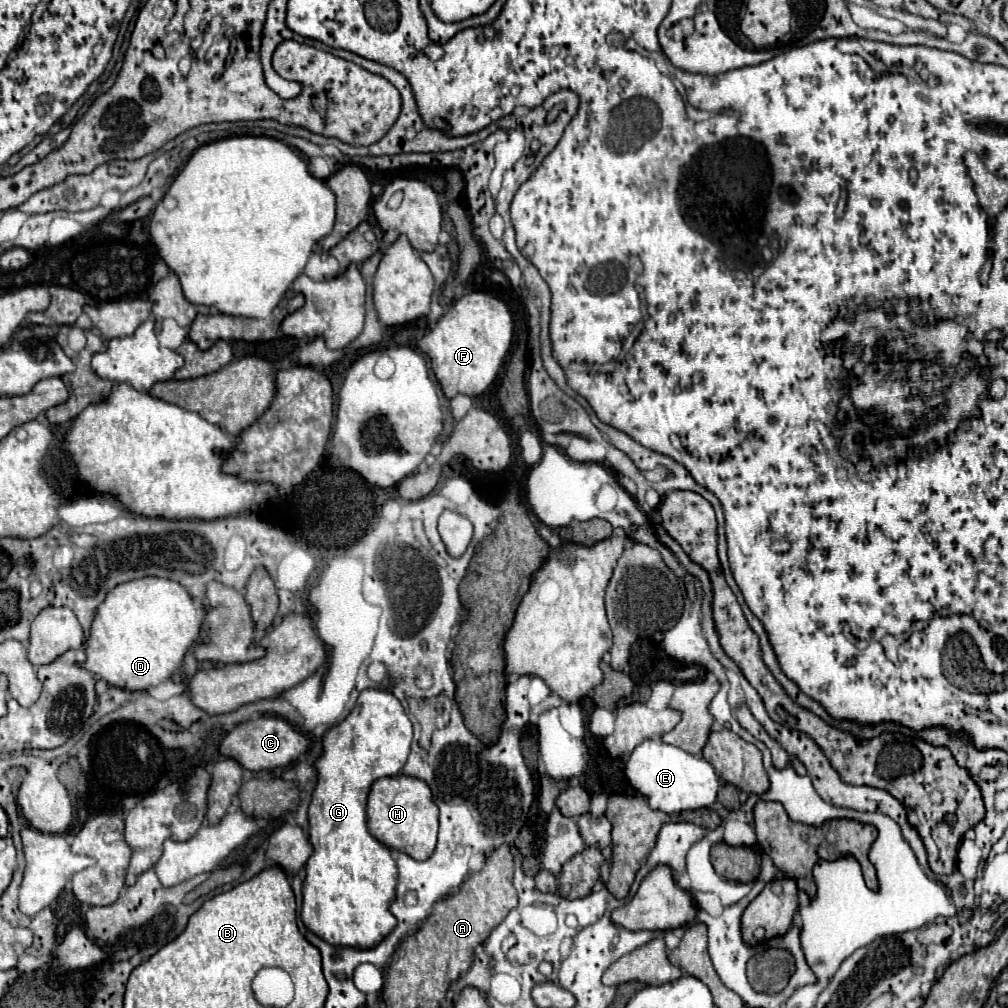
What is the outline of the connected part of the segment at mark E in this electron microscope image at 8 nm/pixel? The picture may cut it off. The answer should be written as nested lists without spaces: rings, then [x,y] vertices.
[[[644,740],[630,754],[630,760],[626,762],[626,778],[638,792],[648,798],[650,808],[662,810],[666,814],[712,806],[720,788],[718,774],[704,758],[692,756],[678,746],[664,744],[662,740]]]

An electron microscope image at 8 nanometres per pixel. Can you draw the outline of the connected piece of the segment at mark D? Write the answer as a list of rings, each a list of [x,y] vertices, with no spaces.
[[[144,576],[136,580],[128,580],[112,588],[104,602],[96,608],[96,616],[90,628],[90,636],[86,640],[86,662],[82,664],[86,670],[94,672],[110,686],[124,688],[124,690],[148,690],[164,680],[168,680],[184,662],[184,656],[190,648],[202,642],[202,624],[206,618],[204,608],[194,606],[194,598],[188,590],[170,578],[158,576]]]

